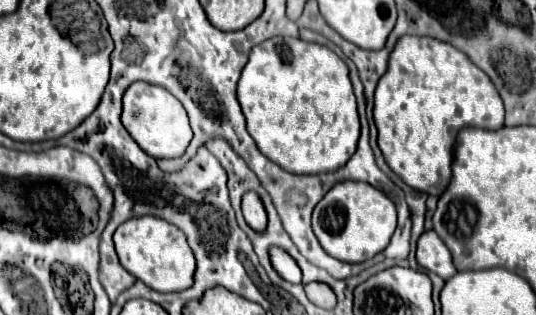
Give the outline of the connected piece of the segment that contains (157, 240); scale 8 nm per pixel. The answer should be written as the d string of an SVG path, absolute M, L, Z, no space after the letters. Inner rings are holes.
M139 216L123 222L115 234L115 250L121 260L121 266L133 274L143 284L151 286L157 292L183 292L193 286L193 274L197 268L193 250L187 244L185 234L155 216Z

